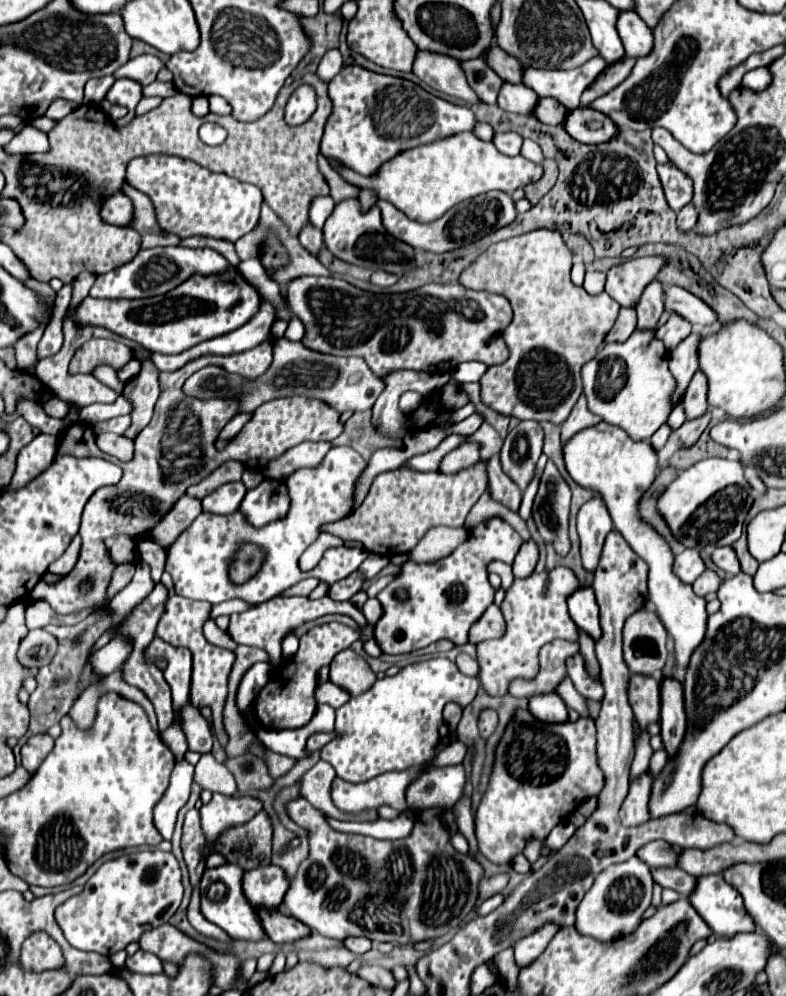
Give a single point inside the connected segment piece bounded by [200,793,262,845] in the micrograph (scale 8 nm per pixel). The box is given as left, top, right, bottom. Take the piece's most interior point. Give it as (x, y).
(222, 812)

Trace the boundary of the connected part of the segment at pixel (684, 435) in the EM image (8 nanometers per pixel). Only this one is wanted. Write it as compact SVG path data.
M710 413L698 417L698 419L694 419L694 421L686 421L680 429L674 431L684 449L692 447L692 445L698 441L698 437L702 435L702 431L708 427L708 421L710 421Z

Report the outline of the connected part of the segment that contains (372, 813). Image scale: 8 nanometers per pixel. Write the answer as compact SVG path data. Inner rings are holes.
M318 761L312 769L308 769L300 781L300 795L307 799L312 806L320 809L328 817L334 819L342 819L342 821L372 821L378 817L376 809L366 809L362 813L342 813L336 805L333 804L330 797L330 789L332 789L332 781L336 779L334 767L328 765L326 761Z

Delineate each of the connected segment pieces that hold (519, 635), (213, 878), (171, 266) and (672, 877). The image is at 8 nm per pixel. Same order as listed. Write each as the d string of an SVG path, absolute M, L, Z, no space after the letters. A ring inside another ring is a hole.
M556 567L544 573L532 573L526 579L516 579L506 593L500 609L506 621L504 637L478 643L478 665L482 687L490 695L504 695L508 683L516 677L532 679L538 673L538 651L548 639L578 641L578 631L574 621L568 617L566 599L580 587L576 575L568 567Z
M226 863L226 865L216 867L216 869L206 869L200 881L200 895L202 895L202 899L200 899L200 911L202 911L202 915L204 915L210 923L214 923L214 925L218 925L220 929L224 929L230 937L234 937L234 939L258 941L258 939L264 937L264 929L262 929L260 921L258 921L254 909L250 909L250 903L246 901L246 897L244 897L244 893L242 893L242 873L244 873L242 867L240 867L240 865L234 865L234 863ZM216 881L222 881L222 883L226 885L226 893L224 893L222 899L210 901L210 899L208 899L208 887L210 887L212 883L216 883Z
M154 247L154 249L140 249L138 255L104 275L96 277L96 283L90 289L90 297L100 297L100 299L142 299L142 297L154 297L154 295L164 295L178 287L182 281L188 277L202 273L220 273L226 269L228 263L226 259L212 251L212 249L184 249L184 247Z
M678 867L650 869L650 871L654 877L654 883L658 883L660 887L670 887L670 889L678 891L682 897L688 897L696 885L696 877L688 877L688 873L682 873L682 869L678 869Z

